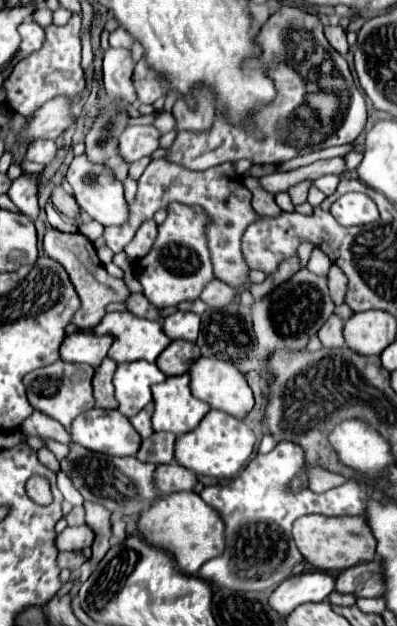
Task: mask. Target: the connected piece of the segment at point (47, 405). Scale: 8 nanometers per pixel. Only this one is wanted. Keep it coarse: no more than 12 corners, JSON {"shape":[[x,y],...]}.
{"shape":[[57,360],[23,378],[31,406],[67,430],[93,408],[87,364]]}

